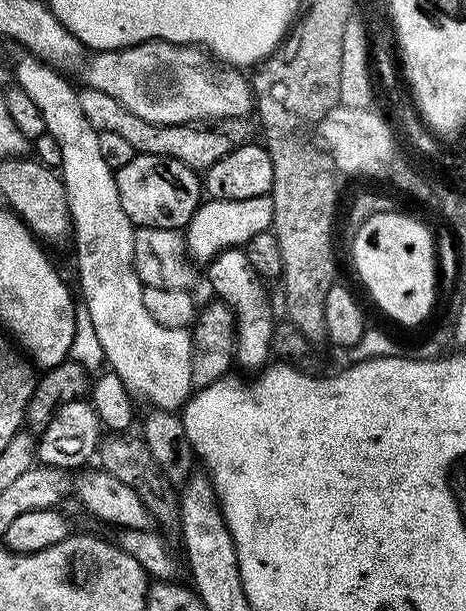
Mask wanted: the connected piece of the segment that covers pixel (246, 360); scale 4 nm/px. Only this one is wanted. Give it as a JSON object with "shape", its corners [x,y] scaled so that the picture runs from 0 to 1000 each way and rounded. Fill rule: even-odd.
{"shape":[[[517,404],[483,406],[468,414],[464,434],[451,445],[451,465],[459,470],[459,478],[474,491],[487,498],[502,511],[506,529],[506,589],[528,602],[554,606],[582,588],[584,571],[579,555],[588,545],[592,519],[584,506],[571,499],[567,484],[564,453],[552,452],[532,429],[526,411]]]}

